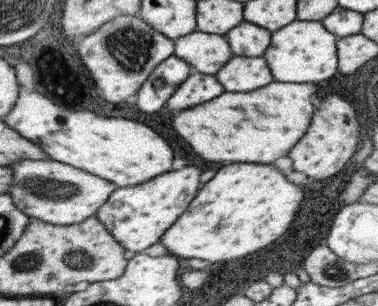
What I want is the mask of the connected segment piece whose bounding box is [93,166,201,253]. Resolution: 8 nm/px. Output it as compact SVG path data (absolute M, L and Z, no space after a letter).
M185 166L181 170L175 170L173 172L171 169L159 176L154 176L141 184L136 184L135 186L122 186L121 188L116 187L116 189L108 195L108 200L104 202L97 209L97 212L93 216L99 219L99 222L103 223L105 230L111 234L111 237L115 239L125 250L130 250L131 252L137 253L149 246L153 246L155 242L160 240L160 236L175 223L178 216L183 214L187 204L193 200L193 196L197 194L199 190L199 174L201 170L195 168L195 166Z

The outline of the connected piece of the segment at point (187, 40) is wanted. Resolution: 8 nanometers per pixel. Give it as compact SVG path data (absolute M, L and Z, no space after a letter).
M197 30L177 38L174 41L173 52L173 55L183 59L193 72L213 76L233 55L224 36L207 34Z

